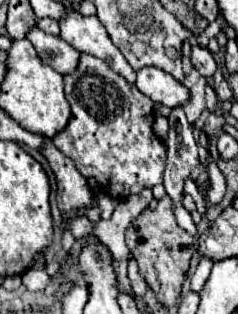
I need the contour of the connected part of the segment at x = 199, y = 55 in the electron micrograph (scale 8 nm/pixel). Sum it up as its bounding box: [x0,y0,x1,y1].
[192,46,216,76]

